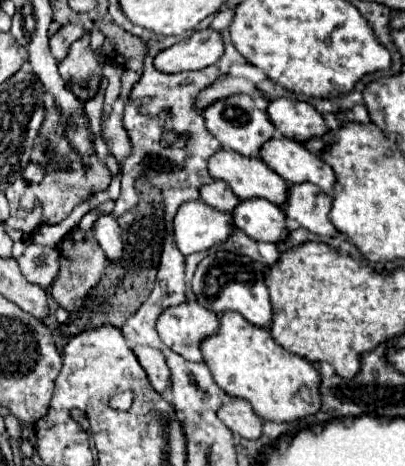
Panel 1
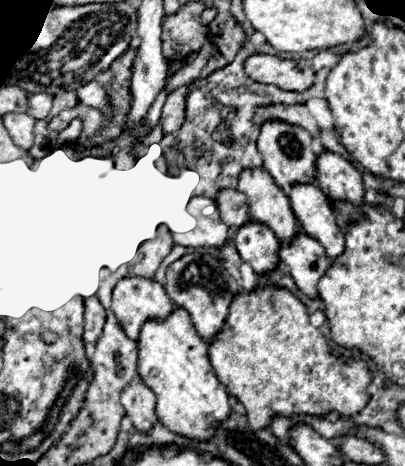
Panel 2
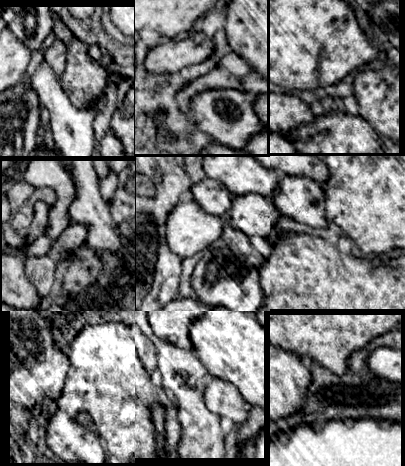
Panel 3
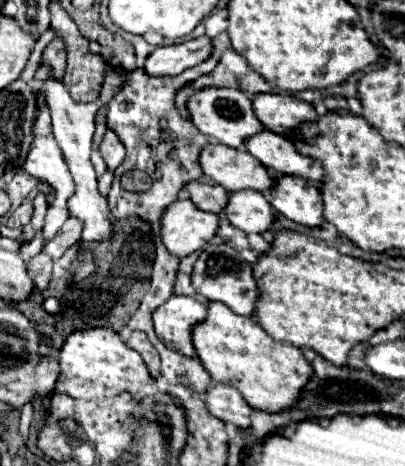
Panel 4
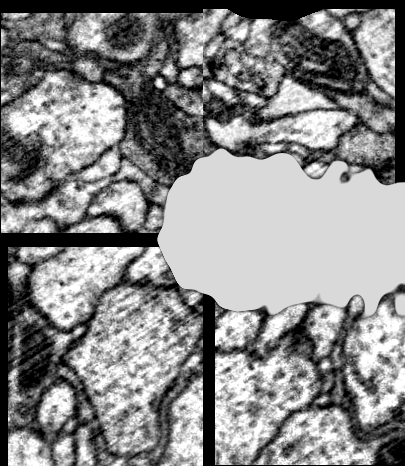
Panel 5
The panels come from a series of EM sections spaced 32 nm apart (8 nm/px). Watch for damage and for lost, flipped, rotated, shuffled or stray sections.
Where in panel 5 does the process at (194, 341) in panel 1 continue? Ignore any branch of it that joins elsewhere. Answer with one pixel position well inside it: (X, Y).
(124, 199)

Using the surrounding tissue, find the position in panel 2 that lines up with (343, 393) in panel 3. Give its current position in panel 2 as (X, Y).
(248, 441)

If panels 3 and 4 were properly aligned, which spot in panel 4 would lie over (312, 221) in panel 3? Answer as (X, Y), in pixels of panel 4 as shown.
(312, 224)

